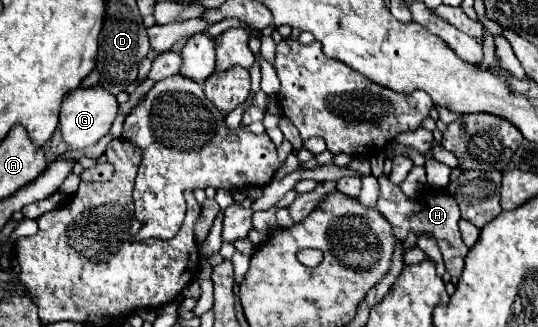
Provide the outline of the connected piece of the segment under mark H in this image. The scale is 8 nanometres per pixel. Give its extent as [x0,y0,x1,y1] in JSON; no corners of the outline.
[378,176,468,278]

